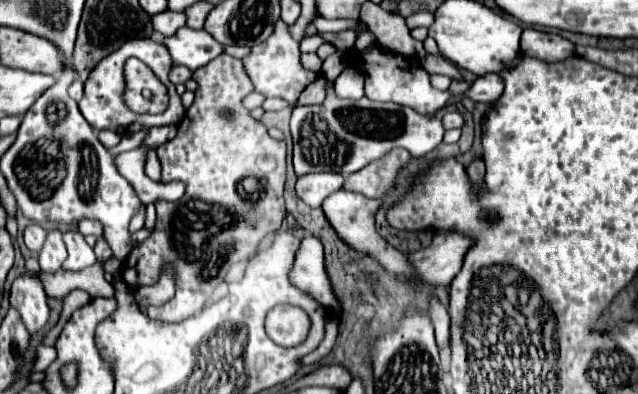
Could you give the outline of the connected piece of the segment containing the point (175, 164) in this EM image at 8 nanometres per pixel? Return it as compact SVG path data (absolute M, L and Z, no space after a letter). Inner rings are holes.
M221 54L217 56L217 60L211 60L209 64L195 70L193 80L199 84L193 106L185 112L183 120L179 122L177 136L157 148L157 156L163 166L161 182L183 180L187 184L187 194L183 200L189 210L193 208L193 212L189 212L189 218L187 210L185 214L157 214L157 226L153 234L129 254L129 264L133 264L133 272L141 272L147 280L157 280L161 264L177 264L177 292L173 300L169 300L163 306L147 308L149 318L161 322L183 322L195 316L199 310L203 310L217 284L225 278L229 266L239 260L251 258L265 234L277 232L285 218L285 142L273 140L267 134L265 124L251 118L249 110L243 106L243 98L253 92L253 84L249 76L245 76L241 60L229 54ZM247 176L257 176L265 180L265 194L261 194L255 202L251 202L247 194L243 196L243 192L239 192L241 180Z

